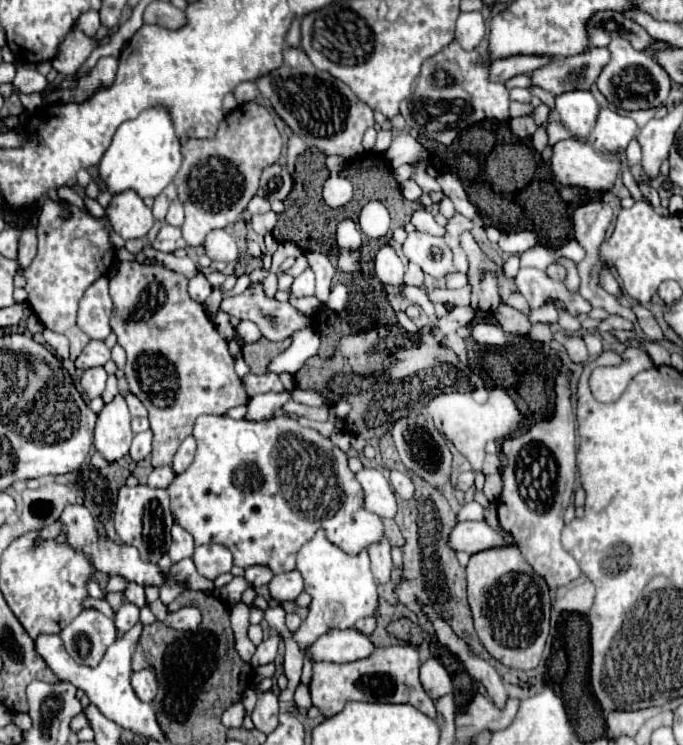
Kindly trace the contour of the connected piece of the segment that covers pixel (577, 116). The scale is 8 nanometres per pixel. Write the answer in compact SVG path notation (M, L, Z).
M570 91L556 97L556 113L562 125L578 139L586 139L598 119L600 105L590 91Z

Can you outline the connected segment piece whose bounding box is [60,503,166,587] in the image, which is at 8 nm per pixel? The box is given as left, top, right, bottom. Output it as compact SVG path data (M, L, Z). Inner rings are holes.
M78 503L68 505L68 507L62 511L60 521L64 523L64 531L66 531L66 535L68 535L68 541L70 541L76 549L84 551L84 553L88 555L88 559L92 561L92 565L94 565L98 571L108 573L108 575L122 575L122 577L126 577L128 581L136 581L136 583L140 583L140 585L144 585L144 587L146 587L146 585L164 585L166 575L162 575L160 567L158 567L156 563L144 563L134 547L128 547L128 545L124 545L124 543L118 543L118 541L110 541L106 535L100 535L100 533L96 531L96 523L94 523L90 511L88 511L84 505L78 505Z

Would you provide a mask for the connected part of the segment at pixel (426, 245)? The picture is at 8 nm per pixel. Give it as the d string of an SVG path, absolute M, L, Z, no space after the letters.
M414 231L404 241L404 255L430 277L438 279L452 271L452 249L440 237Z

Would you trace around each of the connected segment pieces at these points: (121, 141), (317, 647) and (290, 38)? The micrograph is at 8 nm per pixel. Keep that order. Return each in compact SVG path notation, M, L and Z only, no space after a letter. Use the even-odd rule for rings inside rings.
M152 107L148 111L142 111L136 119L124 121L106 149L98 175L110 195L118 195L122 191L136 191L142 199L156 197L162 193L162 189L174 179L182 163L180 153L180 139L174 133L172 119L168 115L168 109L164 107Z
M356 629L328 631L320 635L310 647L304 649L304 655L310 655L312 663L332 661L332 663L350 663L368 657L374 651L370 637L358 633Z
M294 19L288 35L286 35L286 43L290 47L300 47L300 19Z

